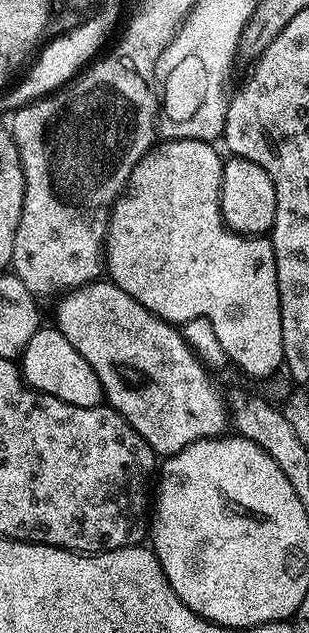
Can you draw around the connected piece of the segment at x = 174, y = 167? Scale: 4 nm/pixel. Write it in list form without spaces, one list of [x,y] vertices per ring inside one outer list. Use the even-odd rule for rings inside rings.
[[[169,139],[159,141],[147,151],[141,161],[133,169],[130,180],[125,188],[125,193],[120,194],[113,210],[109,215],[109,222],[105,227],[105,271],[109,274],[110,282],[116,283],[129,297],[133,297],[145,309],[149,309],[158,317],[165,319],[172,325],[184,325],[193,318],[207,318],[217,333],[221,348],[232,364],[234,362],[247,375],[255,379],[263,379],[266,375],[274,373],[278,367],[284,366],[283,338],[281,337],[281,309],[279,308],[279,290],[277,289],[277,265],[270,238],[240,235],[232,231],[223,221],[223,210],[219,208],[219,190],[223,180],[224,156],[219,156],[214,151],[212,144],[206,139]]]

